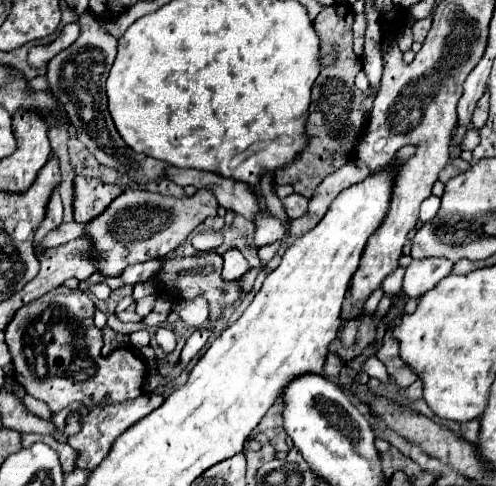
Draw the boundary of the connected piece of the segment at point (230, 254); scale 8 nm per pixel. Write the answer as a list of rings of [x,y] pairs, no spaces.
[[[228,250],[224,254],[224,268],[222,268],[222,276],[224,280],[238,280],[242,278],[246,272],[250,270],[246,258],[238,252],[238,250]]]

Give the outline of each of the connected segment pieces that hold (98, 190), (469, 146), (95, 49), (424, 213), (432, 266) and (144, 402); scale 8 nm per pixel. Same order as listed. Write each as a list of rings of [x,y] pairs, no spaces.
[[[74,178],[74,220],[90,222],[100,216],[108,204],[122,192],[120,186],[104,184],[96,178]]]
[[[468,128],[466,134],[464,134],[464,138],[462,138],[462,142],[460,142],[460,150],[474,150],[480,144],[478,138],[480,138],[478,132],[472,130],[472,128]]]
[[[84,14],[80,16],[78,40],[48,62],[46,78],[50,82],[50,90],[54,92],[54,96],[60,98],[72,126],[76,128],[78,140],[96,156],[96,160],[104,166],[110,166],[126,174],[134,182],[146,184],[162,178],[160,170],[164,170],[166,164],[156,162],[154,158],[148,158],[144,154],[136,154],[130,146],[126,146],[110,118],[108,104],[106,104],[106,78],[116,58],[116,46],[118,40],[112,34],[108,34],[104,28],[100,28],[100,24],[92,14]]]
[[[436,196],[426,198],[426,200],[422,202],[422,206],[420,206],[420,220],[422,220],[422,222],[432,220],[438,210],[440,210],[440,198],[436,198]]]
[[[426,258],[424,262],[412,260],[412,264],[406,268],[402,292],[408,298],[420,298],[428,290],[432,290],[442,278],[446,278],[452,272],[452,262],[444,258]]]
[[[152,394],[152,396],[138,396],[134,400],[128,400],[128,402],[116,402],[116,404],[108,404],[108,406],[102,406],[102,404],[96,404],[96,406],[90,406],[82,418],[82,430],[74,436],[68,436],[68,444],[78,452],[78,458],[76,458],[76,468],[82,468],[82,470],[92,470],[96,468],[108,454],[108,450],[112,448],[112,442],[114,438],[118,438],[126,428],[130,428],[132,424],[136,424],[140,418],[148,416],[152,410],[156,410],[158,406],[162,406],[164,398],[158,396],[158,394]]]

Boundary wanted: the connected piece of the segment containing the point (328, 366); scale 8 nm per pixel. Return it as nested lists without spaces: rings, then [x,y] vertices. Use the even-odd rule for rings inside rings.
[[[330,354],[330,356],[326,358],[326,364],[324,364],[322,372],[324,372],[326,376],[338,376],[338,372],[342,370],[342,366],[344,366],[344,362],[342,362],[336,354]]]

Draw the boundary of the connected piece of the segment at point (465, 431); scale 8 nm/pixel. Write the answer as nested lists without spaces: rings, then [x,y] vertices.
[[[470,420],[470,422],[462,424],[462,428],[460,428],[460,436],[468,442],[476,442],[478,432],[480,432],[480,422],[478,420]]]

